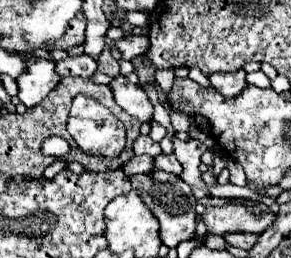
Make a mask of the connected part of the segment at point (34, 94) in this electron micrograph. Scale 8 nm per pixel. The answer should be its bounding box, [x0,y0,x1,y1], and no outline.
[17,60,59,106]

